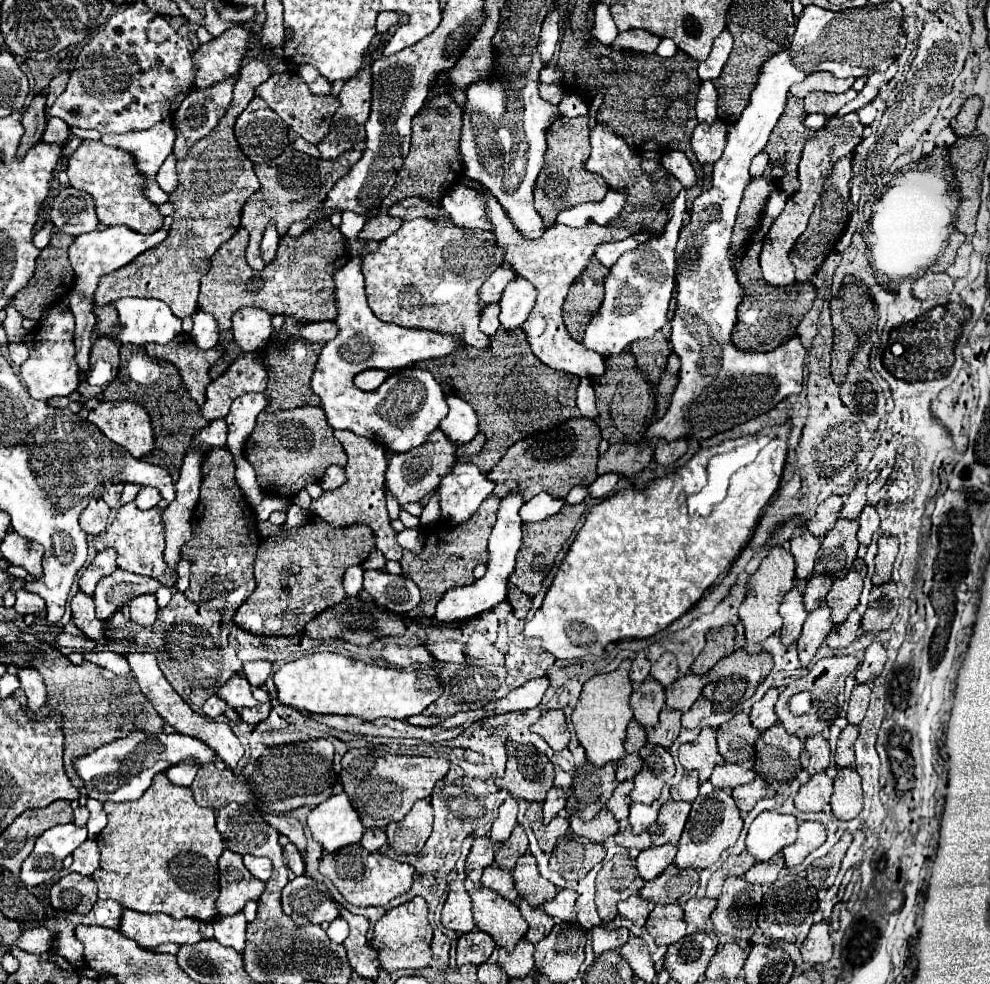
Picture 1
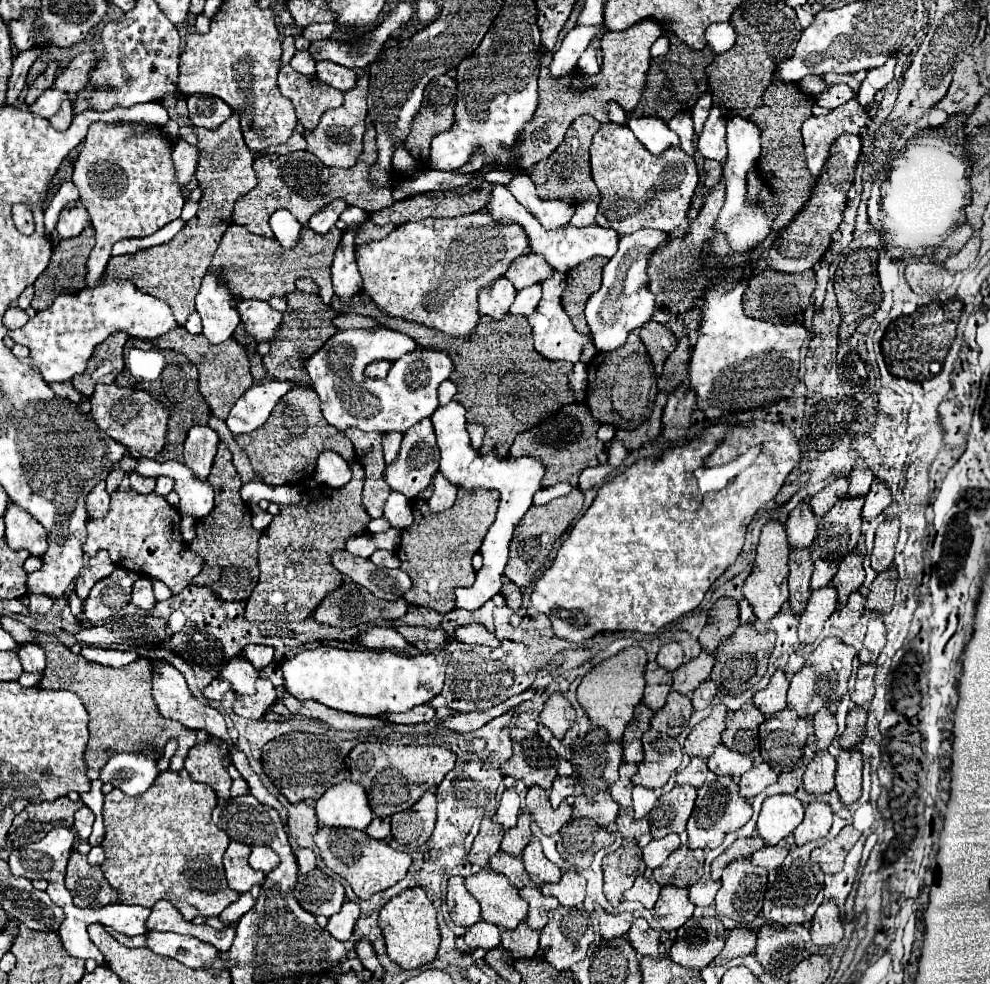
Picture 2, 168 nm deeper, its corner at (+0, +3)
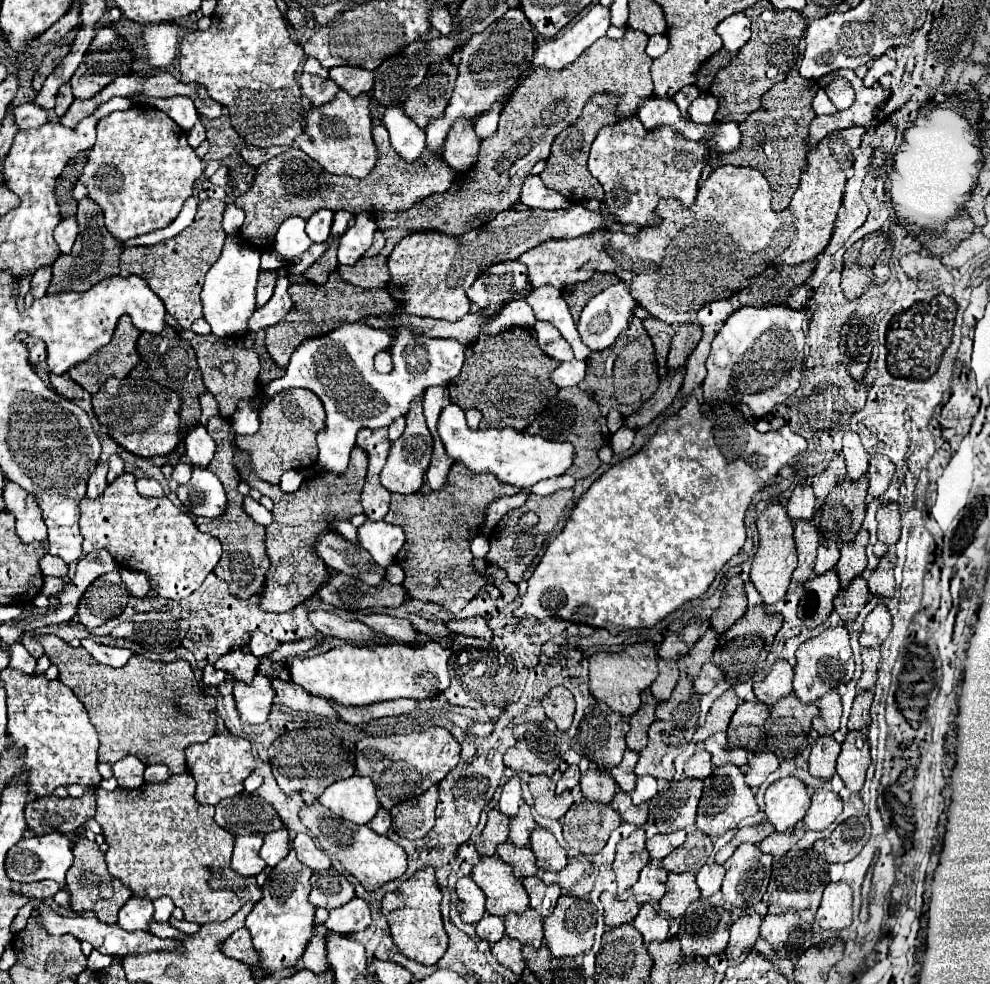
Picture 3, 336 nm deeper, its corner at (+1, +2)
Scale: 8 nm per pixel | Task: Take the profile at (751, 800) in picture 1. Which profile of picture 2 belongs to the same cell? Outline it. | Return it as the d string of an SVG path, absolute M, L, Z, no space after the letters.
M757 763L745 775L741 775L739 789L745 799L753 799L755 795L759 795L765 787L773 785L775 781L777 781L777 773L773 771L773 767L765 763Z

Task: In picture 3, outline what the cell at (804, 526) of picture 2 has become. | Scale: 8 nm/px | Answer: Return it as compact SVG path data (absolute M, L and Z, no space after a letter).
M802 480L794 488L794 492L792 492L790 500L788 500L788 506L786 506L788 516L794 522L796 520L810 522L814 518L814 506L816 506L816 498L814 498L814 492L812 492L812 486L810 486L810 482Z

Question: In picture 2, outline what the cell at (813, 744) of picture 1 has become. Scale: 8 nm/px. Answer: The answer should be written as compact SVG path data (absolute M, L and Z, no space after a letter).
M821 709L821 711L817 711L817 715L813 715L813 723L815 723L815 737L817 737L813 749L815 751L827 749L837 733L835 715L829 709Z

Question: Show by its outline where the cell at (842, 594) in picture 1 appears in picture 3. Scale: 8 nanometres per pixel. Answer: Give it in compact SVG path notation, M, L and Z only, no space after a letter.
M860 530L852 542L840 548L840 560L836 564L836 572L842 588L848 588L850 582L866 568L866 544L868 544L868 532Z

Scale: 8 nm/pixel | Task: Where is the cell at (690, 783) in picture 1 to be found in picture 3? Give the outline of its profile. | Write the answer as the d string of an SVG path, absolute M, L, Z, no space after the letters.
M698 748L698 750L694 752L694 756L686 762L686 766L684 766L684 774L686 774L688 778L704 780L704 778L710 776L710 772L712 772L712 764L710 764L710 756L708 756L708 752L706 752L704 748Z

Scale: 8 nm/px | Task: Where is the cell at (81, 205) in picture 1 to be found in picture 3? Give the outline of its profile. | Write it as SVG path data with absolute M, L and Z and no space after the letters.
M62 218L60 224L54 230L54 240L58 242L62 254L72 250L72 244L74 244L76 236L78 236L78 222L76 222L76 218Z

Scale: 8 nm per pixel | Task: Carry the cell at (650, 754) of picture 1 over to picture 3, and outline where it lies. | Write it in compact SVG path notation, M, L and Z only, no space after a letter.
M652 722L648 730L648 744L640 752L640 760L634 768L636 776L654 776L672 780L674 778L674 758L686 750L688 742L682 730L668 722Z

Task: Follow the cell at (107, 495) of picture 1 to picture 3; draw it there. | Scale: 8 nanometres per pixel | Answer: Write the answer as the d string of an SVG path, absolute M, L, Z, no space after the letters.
M110 456L108 464L110 464L110 470L108 470L108 482L112 484L118 476L124 474L124 462L122 462L122 458L118 458L118 456Z

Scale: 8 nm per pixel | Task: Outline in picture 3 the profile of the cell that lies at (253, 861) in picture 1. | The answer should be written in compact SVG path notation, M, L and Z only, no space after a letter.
M286 828L272 832L272 834L266 834L264 844L260 848L260 858L264 858L264 862L270 868L274 868L288 854L288 840L290 840L290 836L288 836Z

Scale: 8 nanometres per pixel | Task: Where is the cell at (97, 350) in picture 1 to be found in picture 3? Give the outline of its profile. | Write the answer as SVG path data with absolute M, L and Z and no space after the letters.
M122 316L118 320L116 332L100 352L94 352L84 364L76 364L76 368L70 368L70 378L80 384L86 392L94 394L106 378L124 378L128 372L140 362L136 354L136 340L140 332L132 328L132 322L128 316Z

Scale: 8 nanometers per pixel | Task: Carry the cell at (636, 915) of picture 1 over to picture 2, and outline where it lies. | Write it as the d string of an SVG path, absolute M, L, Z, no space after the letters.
M643 875L635 879L635 885L631 889L625 891L625 899L627 901L641 901L647 909L651 909L659 897L659 889L661 885L657 881L651 881L651 879L645 879Z

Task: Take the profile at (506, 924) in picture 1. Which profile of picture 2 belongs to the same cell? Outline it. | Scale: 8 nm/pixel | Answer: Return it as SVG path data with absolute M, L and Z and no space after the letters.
M483 867L465 879L471 895L481 903L481 919L497 927L515 929L527 915L527 903L519 891L497 871Z

